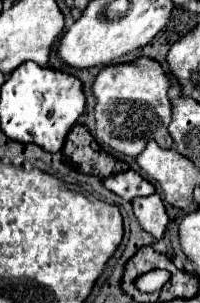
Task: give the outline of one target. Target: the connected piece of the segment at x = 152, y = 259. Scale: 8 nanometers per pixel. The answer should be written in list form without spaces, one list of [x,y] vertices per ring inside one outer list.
[[[150,245],[148,247],[142,247],[140,251],[138,251],[138,275],[142,275],[142,273],[148,273],[148,271],[152,271],[152,269],[168,269],[168,271],[172,271],[172,273],[178,273],[176,271],[176,267],[174,267],[174,263],[164,255],[164,253],[156,253]]]

